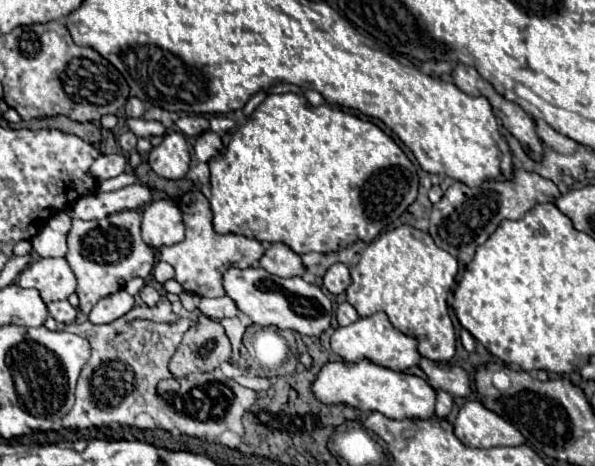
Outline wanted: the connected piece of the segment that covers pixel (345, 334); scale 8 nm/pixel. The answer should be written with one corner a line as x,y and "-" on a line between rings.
375,312
367,318
359,318
351,326
339,326
331,336
331,350
337,356
341,356
345,362
355,364
365,358
369,362
375,362
383,368
397,370
397,372
403,372
411,366
417,366
419,358
421,358
417,352
417,340
399,332
397,328
393,328
391,322
387,320
387,314
383,314
383,312

